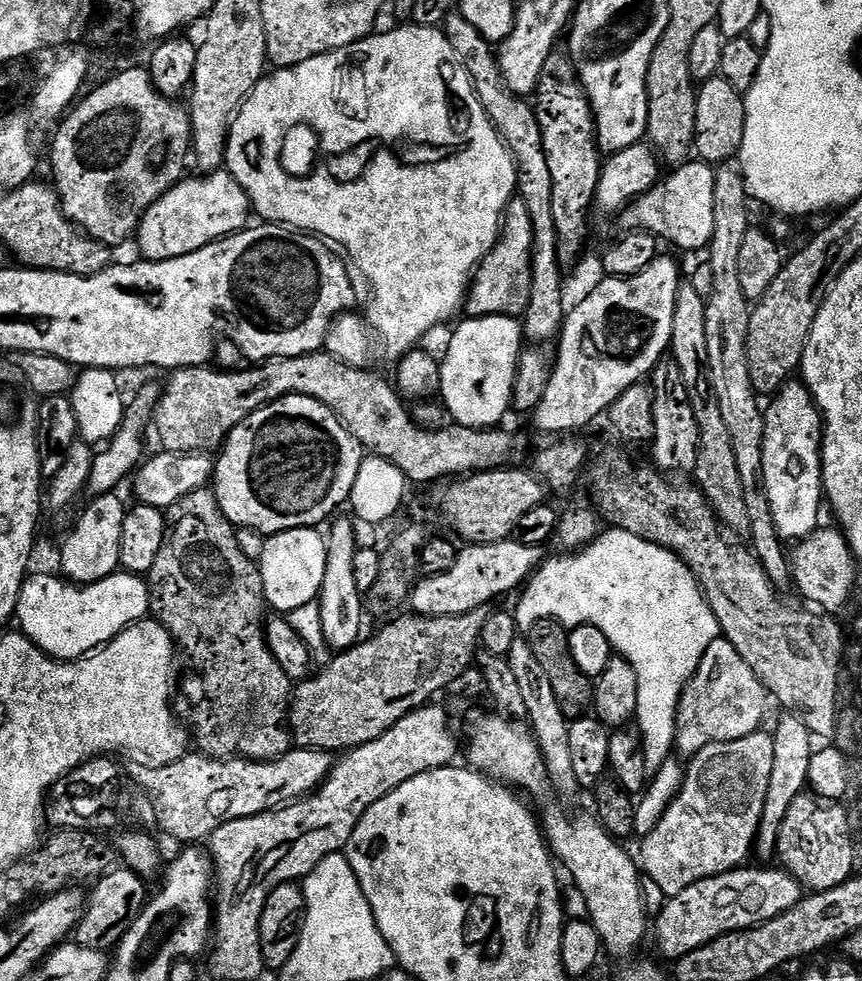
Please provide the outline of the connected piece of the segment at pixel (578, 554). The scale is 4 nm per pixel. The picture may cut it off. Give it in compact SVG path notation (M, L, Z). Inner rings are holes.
M609 527L585 548L560 555L564 556L557 560L545 559L519 593L520 601L514 607L516 623L524 630L539 620L551 619L565 626L598 626L613 649L634 666L634 674L638 674L638 710L634 724L642 738L642 754L646 754L646 774L651 778L673 751L676 715L684 688L698 670L710 642L721 639L718 618L714 618L714 610L710 610L695 574L673 552L621 528Z

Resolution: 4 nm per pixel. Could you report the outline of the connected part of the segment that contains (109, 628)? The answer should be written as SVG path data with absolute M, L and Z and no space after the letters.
M117 570L113 576L83 586L56 576L29 575L20 591L14 617L19 631L53 660L79 660L149 615L148 581L143 575Z

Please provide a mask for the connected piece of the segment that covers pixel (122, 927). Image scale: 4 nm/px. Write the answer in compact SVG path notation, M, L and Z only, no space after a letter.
M117 866L112 871L104 873L91 885L92 893L87 893L84 914L74 929L75 939L86 947L102 953L115 949L148 902L150 892L149 889L144 889L144 884L145 877L127 866Z

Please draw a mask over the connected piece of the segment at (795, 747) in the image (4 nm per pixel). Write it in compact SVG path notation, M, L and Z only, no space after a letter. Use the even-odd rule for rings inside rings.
M791 714L781 717L776 724L776 732L771 733L774 742L774 766L770 773L770 790L766 790L766 806L762 810L762 822L754 845L755 855L760 855L764 862L771 861L768 859L776 856L778 830L782 826L782 818L786 818L786 810L790 810L794 798L798 798L808 788L810 758L814 751L814 737L810 730L806 730L806 722Z

